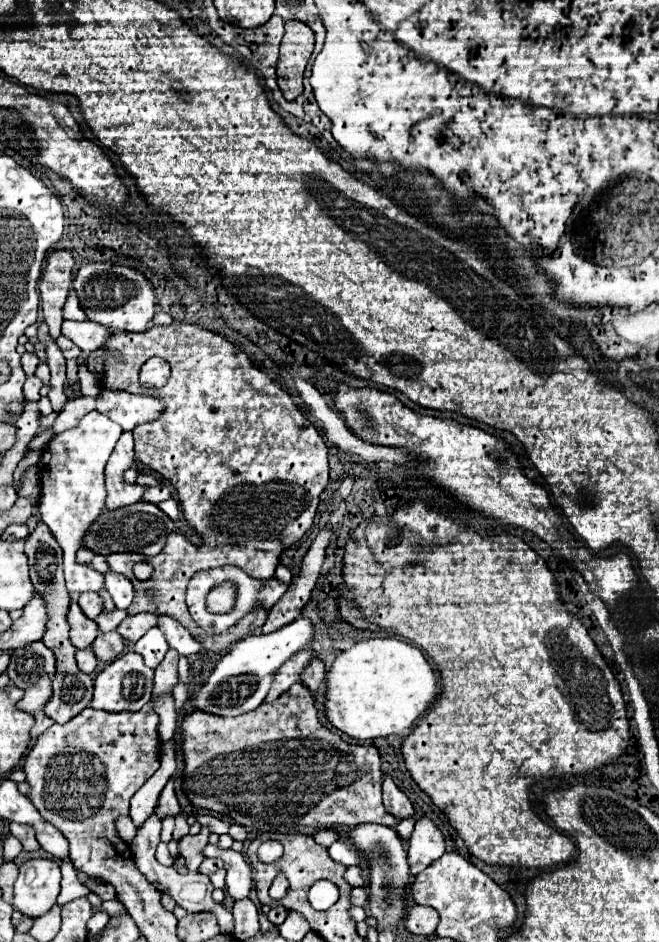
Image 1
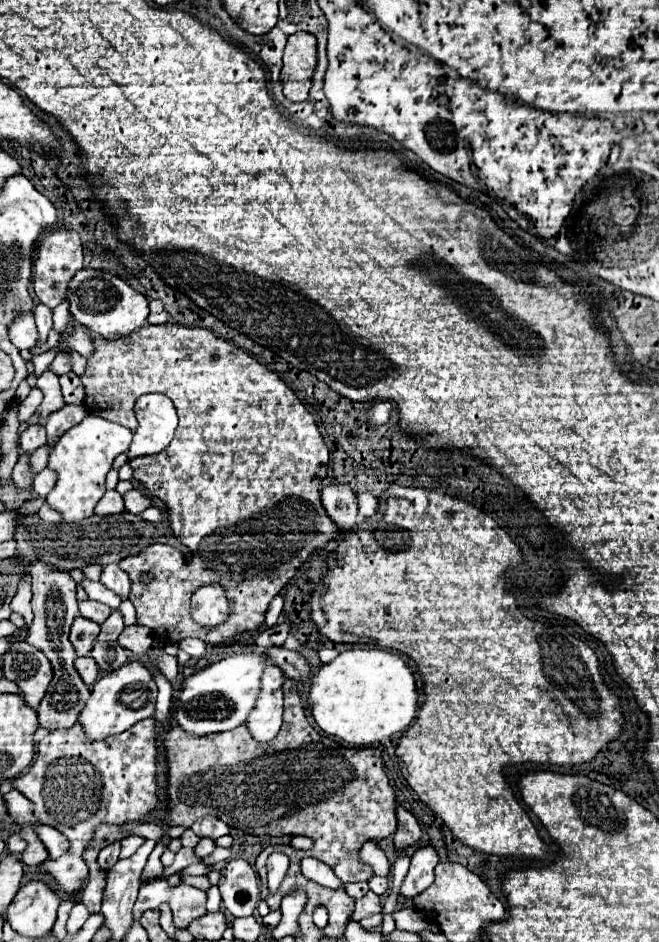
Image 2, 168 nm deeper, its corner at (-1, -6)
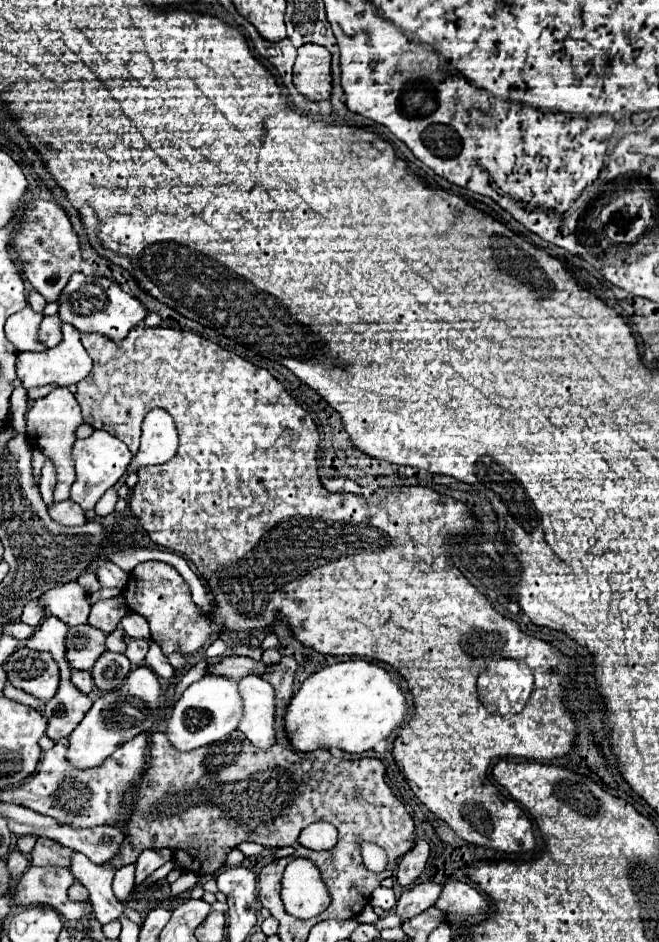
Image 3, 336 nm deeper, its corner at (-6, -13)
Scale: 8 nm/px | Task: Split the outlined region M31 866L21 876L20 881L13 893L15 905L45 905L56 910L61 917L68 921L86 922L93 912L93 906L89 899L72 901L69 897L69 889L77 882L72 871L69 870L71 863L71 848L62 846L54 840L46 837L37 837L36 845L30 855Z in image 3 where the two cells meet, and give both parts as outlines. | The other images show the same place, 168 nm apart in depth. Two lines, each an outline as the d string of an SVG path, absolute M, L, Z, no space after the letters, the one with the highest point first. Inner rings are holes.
M37 837L36 845L30 855L33 867L65 867L71 863L71 848L62 846L46 837Z
M30 866L25 874L21 876L20 881L13 893L15 896L15 905L45 905L56 910L61 917L68 921L86 922L93 912L93 906L89 899L83 901L72 901L69 897L69 889L77 882L72 871L65 867L33 867Z

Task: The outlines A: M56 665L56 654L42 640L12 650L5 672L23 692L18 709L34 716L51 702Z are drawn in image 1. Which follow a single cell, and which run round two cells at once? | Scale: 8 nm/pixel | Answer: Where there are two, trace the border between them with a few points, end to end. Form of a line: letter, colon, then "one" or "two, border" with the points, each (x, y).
A: one

